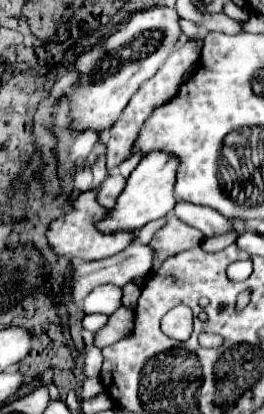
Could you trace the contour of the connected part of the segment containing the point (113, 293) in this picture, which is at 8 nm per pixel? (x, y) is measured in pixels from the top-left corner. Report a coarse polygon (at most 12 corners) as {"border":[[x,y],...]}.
{"border":[[96,287],[84,299],[86,313],[112,315],[122,307],[122,289]]}

